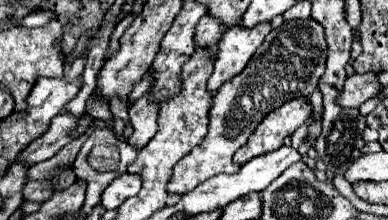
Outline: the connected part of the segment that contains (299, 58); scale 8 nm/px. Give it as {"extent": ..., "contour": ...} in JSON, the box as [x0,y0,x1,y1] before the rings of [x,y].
{"extent":[170,18,326,192],"contour":[[[296,18],[296,20],[284,20],[282,26],[274,28],[266,40],[262,42],[262,46],[256,50],[256,54],[250,58],[248,66],[240,72],[240,76],[234,76],[232,80],[228,80],[226,84],[222,84],[222,88],[218,90],[218,94],[214,96],[214,108],[210,110],[210,132],[206,134],[206,138],[202,140],[202,144],[198,144],[198,148],[194,148],[188,156],[184,156],[176,166],[174,166],[174,176],[170,180],[170,192],[190,192],[194,190],[198,184],[218,176],[218,174],[234,174],[240,170],[240,164],[234,162],[234,154],[236,150],[248,142],[248,138],[254,134],[256,126],[278,106],[282,106],[288,100],[294,98],[306,98],[310,96],[316,86],[318,86],[318,78],[322,76],[326,68],[326,40],[324,40],[324,28],[322,24],[318,24],[314,18]]]}

